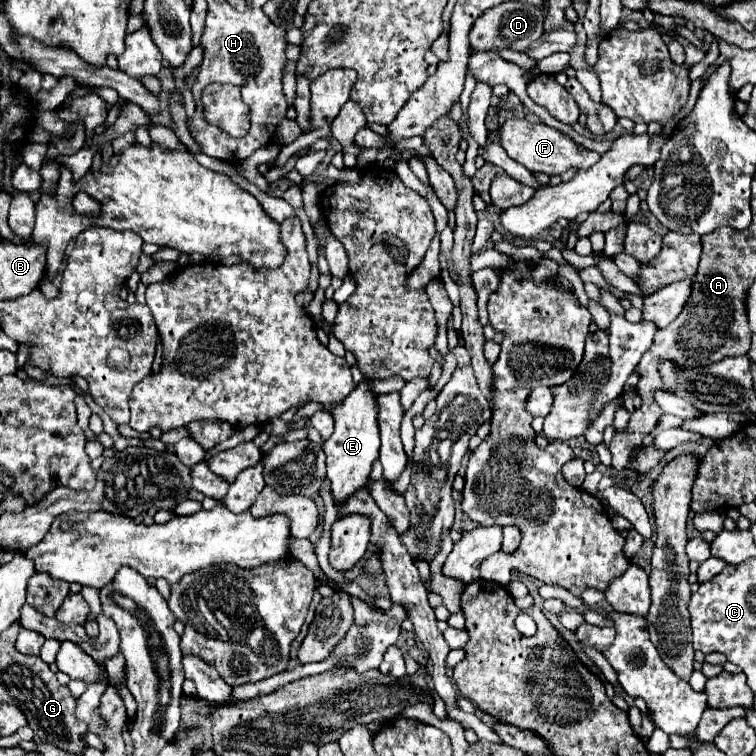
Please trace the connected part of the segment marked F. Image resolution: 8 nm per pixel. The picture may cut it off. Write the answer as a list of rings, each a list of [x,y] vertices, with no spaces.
[[[510,118],[502,124],[500,128],[500,138],[502,138],[502,146],[508,152],[510,158],[514,158],[516,162],[520,162],[522,166],[526,166],[530,172],[546,172],[546,174],[564,174],[566,170],[582,170],[582,168],[590,168],[592,164],[596,164],[600,160],[600,154],[594,150],[588,150],[586,146],[574,142],[570,136],[562,134],[556,128],[550,128],[542,122],[534,124],[528,120],[516,120]]]

